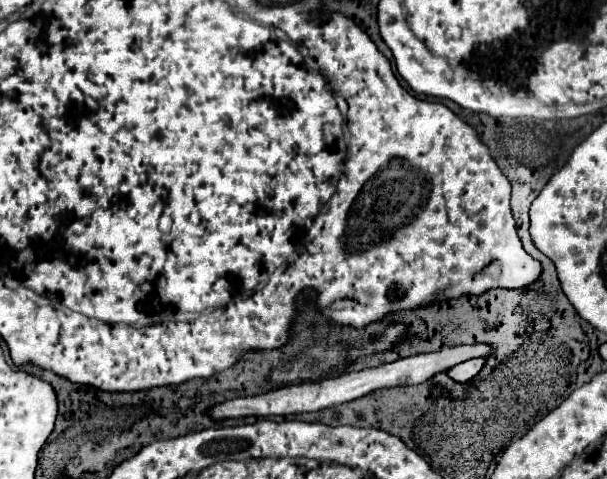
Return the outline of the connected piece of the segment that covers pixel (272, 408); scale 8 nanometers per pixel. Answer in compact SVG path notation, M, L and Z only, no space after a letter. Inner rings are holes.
M475 343L475 345L459 345L459 347L449 347L449 349L441 349L437 353L423 353L423 355L413 355L413 357L405 357L399 359L395 363L385 363L381 367L375 369L363 369L363 371L351 371L351 373L341 373L335 377L327 377L319 383L301 383L301 385L289 385L289 387L281 387L281 389L273 389L255 397L245 397L245 399L231 399L219 405L209 407L205 413L215 419L215 421L223 421L223 419L239 419L239 417L269 417L269 415L297 415L297 413L305 413L305 411L319 411L331 405L339 405L339 403L347 403L353 399L359 399L363 395L369 395L377 389L385 389L385 387L395 387L395 385L417 385L417 383L425 383L429 377L449 371L451 367L475 359L475 357L489 357L495 351L493 345L485 345L485 343Z

